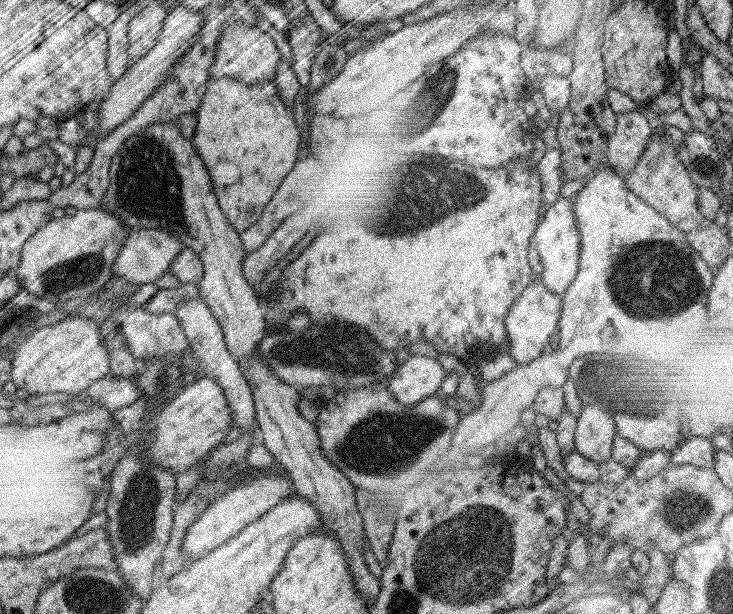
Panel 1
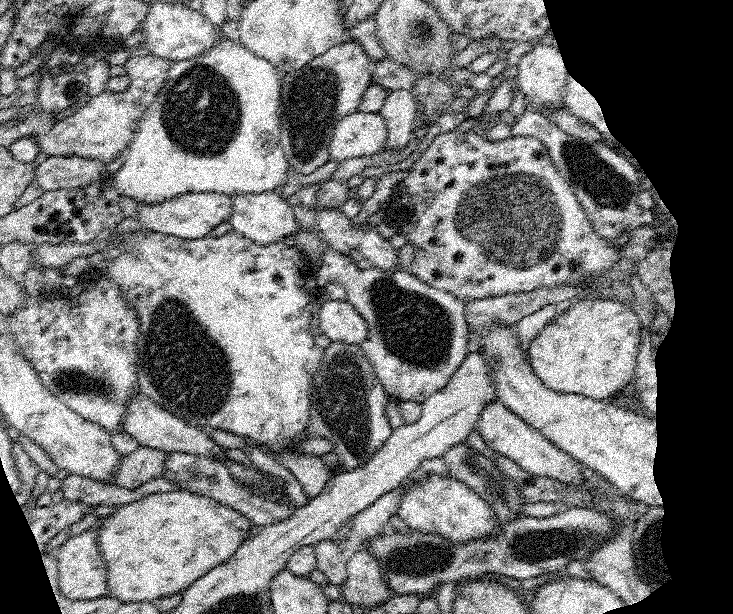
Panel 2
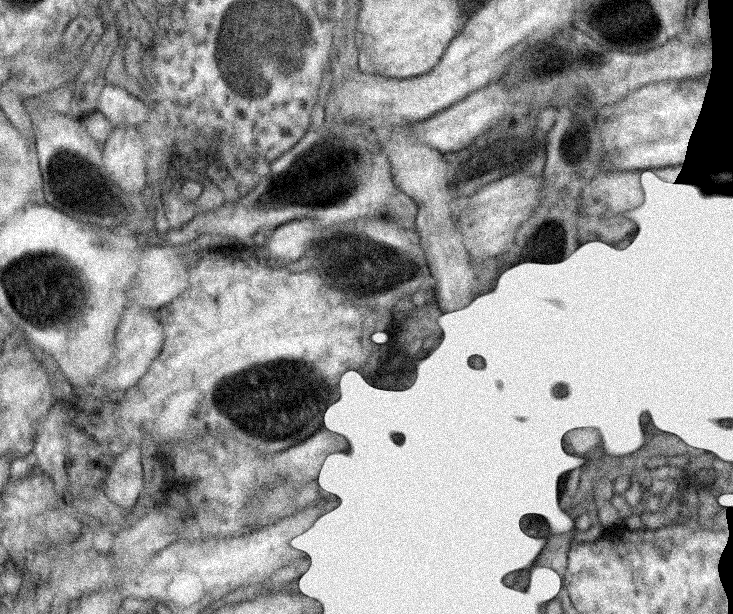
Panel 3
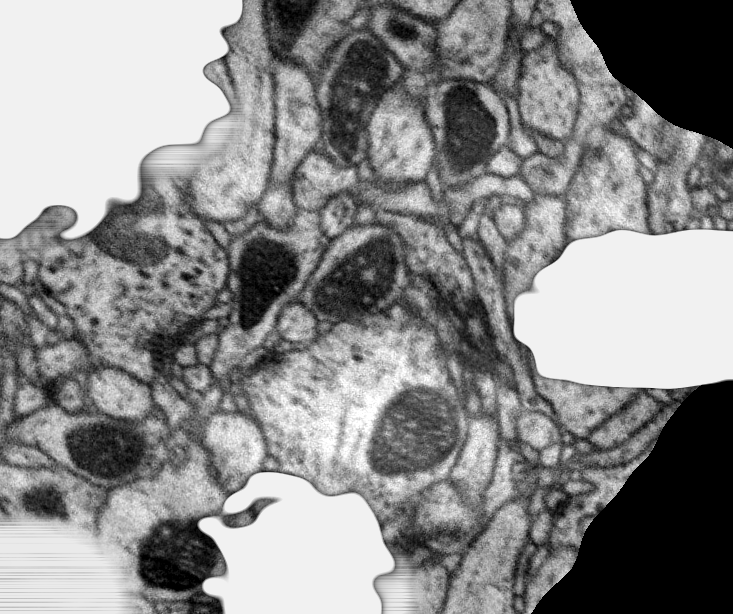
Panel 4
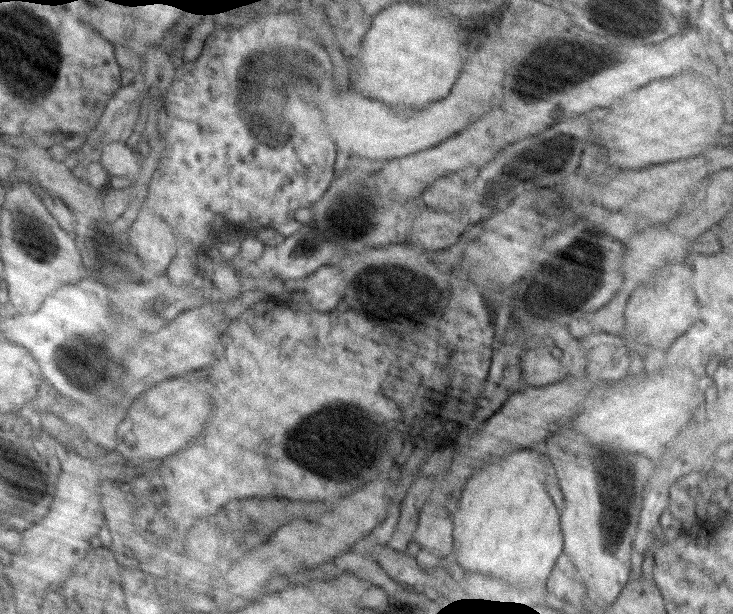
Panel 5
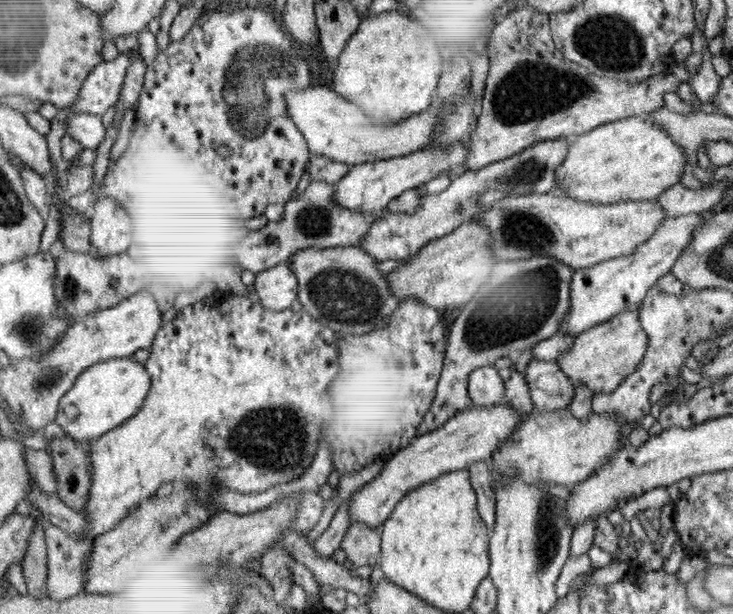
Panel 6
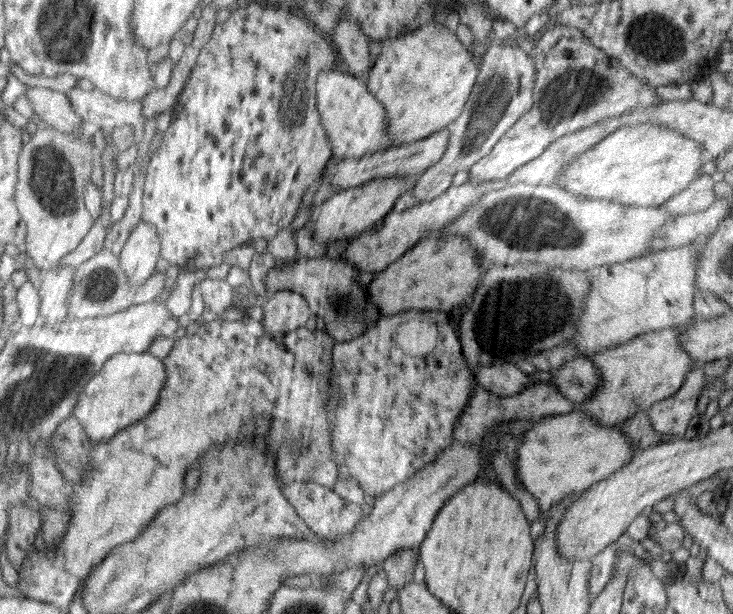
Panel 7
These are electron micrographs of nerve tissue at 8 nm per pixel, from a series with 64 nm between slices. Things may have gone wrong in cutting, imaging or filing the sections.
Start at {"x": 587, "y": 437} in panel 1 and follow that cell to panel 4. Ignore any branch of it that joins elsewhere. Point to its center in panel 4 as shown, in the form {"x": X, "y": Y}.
{"x": 112, "y": 391}

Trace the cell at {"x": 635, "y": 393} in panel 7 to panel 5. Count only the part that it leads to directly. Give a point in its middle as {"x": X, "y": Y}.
{"x": 658, "y": 312}

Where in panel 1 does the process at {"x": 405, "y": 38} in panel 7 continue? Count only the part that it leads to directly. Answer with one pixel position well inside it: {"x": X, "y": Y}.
{"x": 315, "y": 598}

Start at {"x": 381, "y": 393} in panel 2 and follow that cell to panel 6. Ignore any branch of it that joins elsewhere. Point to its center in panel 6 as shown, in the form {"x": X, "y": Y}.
{"x": 342, "y": 287}

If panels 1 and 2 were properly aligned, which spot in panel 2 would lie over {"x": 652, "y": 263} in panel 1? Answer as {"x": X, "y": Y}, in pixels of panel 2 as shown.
{"x": 185, "y": 127}

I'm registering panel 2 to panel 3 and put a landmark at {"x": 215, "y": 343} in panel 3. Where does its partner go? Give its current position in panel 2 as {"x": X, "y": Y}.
{"x": 214, "y": 285}

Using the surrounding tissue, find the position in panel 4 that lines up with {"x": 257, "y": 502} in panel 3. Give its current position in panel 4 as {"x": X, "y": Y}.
{"x": 475, "y": 499}

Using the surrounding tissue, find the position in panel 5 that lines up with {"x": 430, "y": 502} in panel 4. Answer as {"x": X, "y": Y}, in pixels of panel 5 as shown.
{"x": 302, "y": 514}

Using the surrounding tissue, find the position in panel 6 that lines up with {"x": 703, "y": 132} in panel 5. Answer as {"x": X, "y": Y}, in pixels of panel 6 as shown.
{"x": 677, "y": 173}

